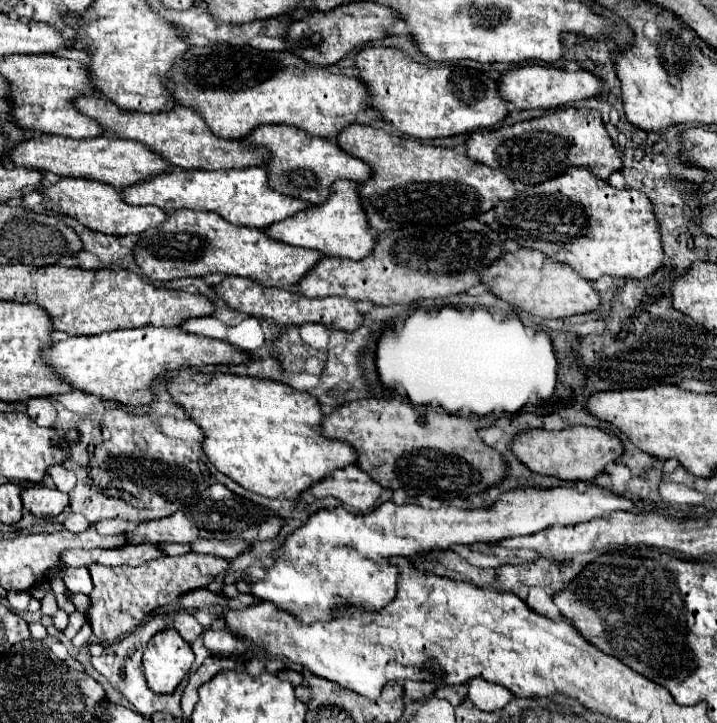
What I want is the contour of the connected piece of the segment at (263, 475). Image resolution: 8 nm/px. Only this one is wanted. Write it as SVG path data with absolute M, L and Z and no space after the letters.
M181 373L171 379L169 393L173 401L177 401L205 431L207 439L203 441L203 451L211 459L211 463L221 473L237 481L241 487L257 495L299 499L303 491L323 481L331 471L357 465L357 453L353 453L353 445L321 437L321 429L317 429L317 425L321 425L321 417L325 417L325 413L321 411L321 403L311 393L295 391L293 387L281 381L217 373L211 381L201 383L193 381L189 373Z

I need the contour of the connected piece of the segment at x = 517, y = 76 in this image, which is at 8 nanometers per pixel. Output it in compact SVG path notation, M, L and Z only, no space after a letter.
M525 65L507 71L499 79L501 95L511 101L517 109L555 109L565 103L575 103L583 99L591 99L601 95L603 79L589 73L589 71L563 71L559 67L547 67L547 65Z

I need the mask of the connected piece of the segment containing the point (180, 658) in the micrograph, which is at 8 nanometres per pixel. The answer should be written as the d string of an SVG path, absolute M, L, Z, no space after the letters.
M175 629L157 633L143 653L143 673L149 689L155 693L173 693L193 661L195 655L189 643Z

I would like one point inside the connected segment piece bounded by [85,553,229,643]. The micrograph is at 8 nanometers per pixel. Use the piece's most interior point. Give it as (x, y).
(122, 597)

